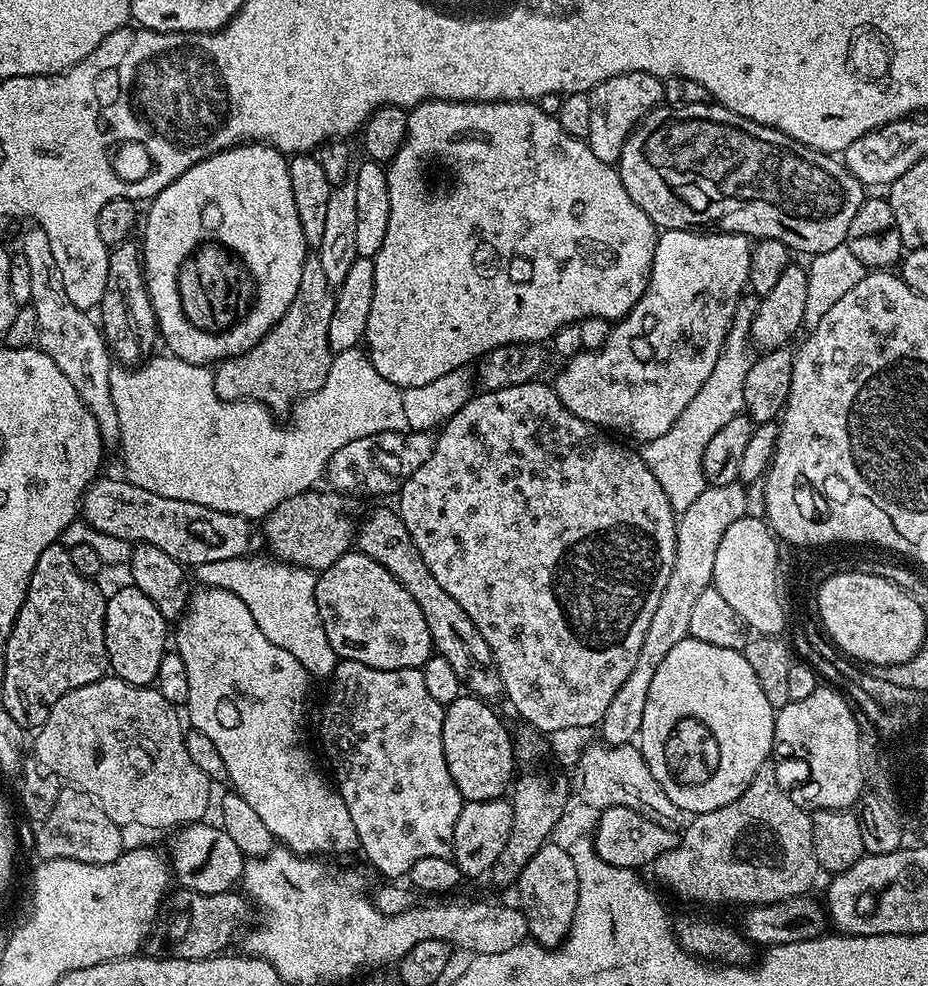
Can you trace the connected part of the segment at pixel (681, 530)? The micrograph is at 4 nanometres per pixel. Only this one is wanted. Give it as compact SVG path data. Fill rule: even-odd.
M739 483L718 486L705 486L702 494L686 511L679 513L676 522L676 557L674 570L670 574L670 582L666 582L666 590L662 590L662 598L658 602L658 610L654 610L654 618L650 618L650 630L646 630L646 638L642 642L642 650L638 650L638 662L634 662L634 670L622 682L618 694L614 694L614 702L606 710L604 719L598 725L605 744L632 744L639 737L642 726L642 714L646 710L646 694L650 694L650 682L654 682L654 673L662 666L666 654L674 650L674 646L685 643L689 639L690 617L693 607L702 590L713 587L714 558L718 554L718 542L722 542L722 534L738 522L738 518L749 515L748 496Z

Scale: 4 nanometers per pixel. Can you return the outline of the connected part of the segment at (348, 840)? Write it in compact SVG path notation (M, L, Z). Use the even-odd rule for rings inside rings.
M200 586L197 589L197 592L195 589L189 595L188 607L185 608L183 616L180 617L174 628L174 648L180 653L182 662L186 662L186 679L190 682L186 711L188 711L189 718L192 719L191 727L195 731L206 734L206 738L210 738L210 742L214 742L218 754L222 754L222 762L226 762L227 783L236 787L233 788L235 795L242 797L246 806L251 806L258 813L258 818L262 818L266 830L270 830L270 834L283 847L296 853L297 856L315 856L317 858L340 858L336 856L344 856L347 852L352 851L355 853L359 849L360 843L358 842L358 830L354 830L354 821L350 819L350 810L346 810L346 802L342 802L339 791L329 781L329 785L324 781L324 776L316 769L316 760L312 757L307 742L304 741L304 707L308 704L308 683L310 683L308 672L302 666L302 662L298 662L298 658L294 658L294 654L290 654L290 650L282 650L282 646L274 646L274 642L270 642L270 638L266 638L266 634L262 634L258 622L254 622L254 614L250 614L250 606L246 606L246 602L242 602L242 598L238 598L238 594L225 588Z

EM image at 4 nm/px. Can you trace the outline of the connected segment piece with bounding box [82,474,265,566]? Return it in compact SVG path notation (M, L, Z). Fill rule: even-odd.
M107 474L101 475L93 480L84 492L82 520L104 536L158 546L158 550L170 554L170 558L185 566L199 566L206 562L226 562L230 558L242 560L259 553L256 551L265 547L263 531L245 516L226 514L222 510L210 510L210 506L198 506L198 502L182 502L182 498L162 498L162 494L150 494L150 490L142 490L142 486L134 486L127 478L119 479L115 480Z

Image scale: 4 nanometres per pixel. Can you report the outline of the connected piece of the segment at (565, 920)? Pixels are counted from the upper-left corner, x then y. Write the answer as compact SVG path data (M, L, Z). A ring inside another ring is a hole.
M555 842L544 844L526 862L522 874L514 885L515 891L520 891L518 907L523 912L528 923L528 934L544 948L556 948L568 936L568 931L574 918L574 910L580 897L578 870L574 866L574 858L567 847Z

